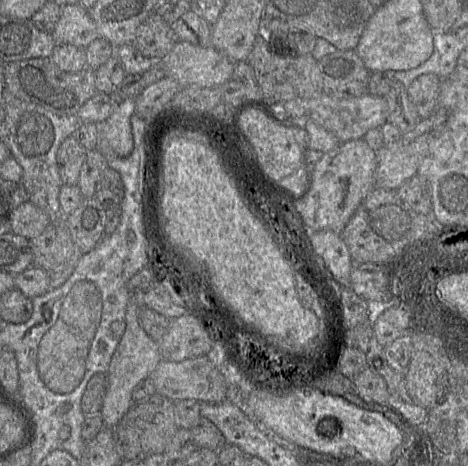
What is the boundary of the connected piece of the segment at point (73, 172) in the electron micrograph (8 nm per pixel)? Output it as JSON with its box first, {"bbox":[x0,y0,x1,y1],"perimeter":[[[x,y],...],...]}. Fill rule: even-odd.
{"bbox":[57,136,87,185],"perimeter":[[[74,136],[67,137],[57,151],[57,163],[63,184],[77,185],[87,150]]]}

